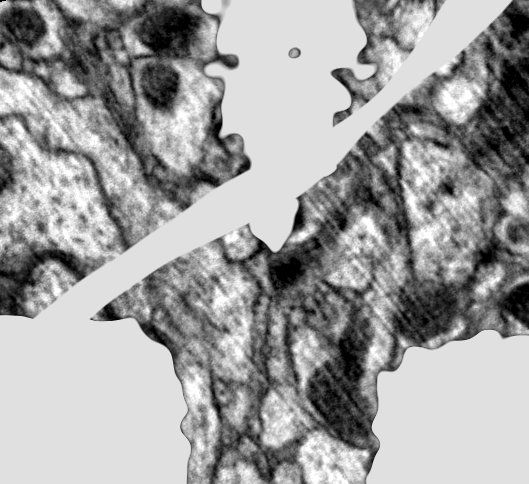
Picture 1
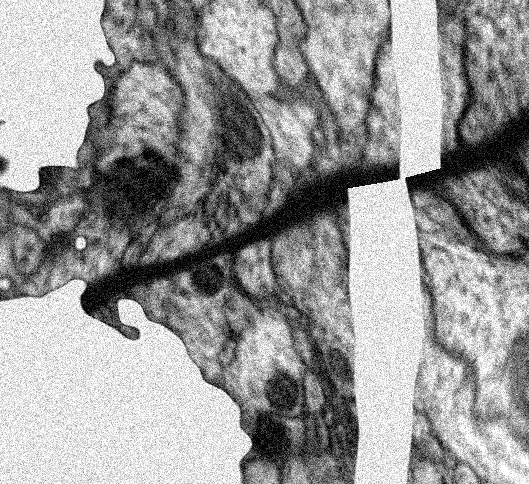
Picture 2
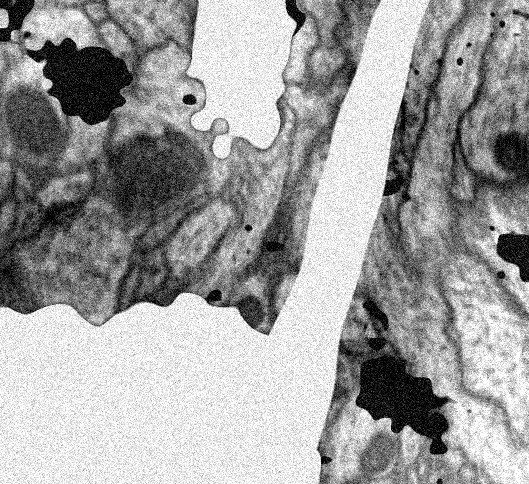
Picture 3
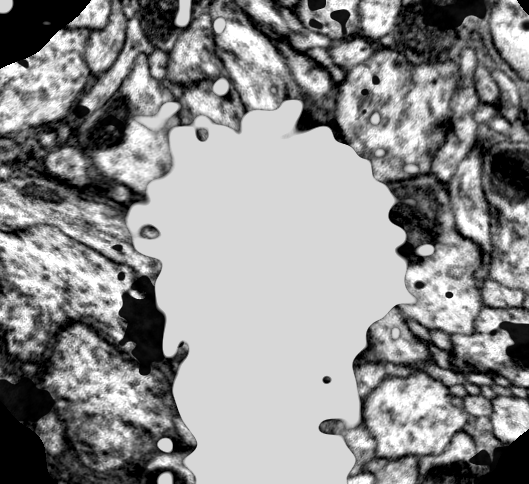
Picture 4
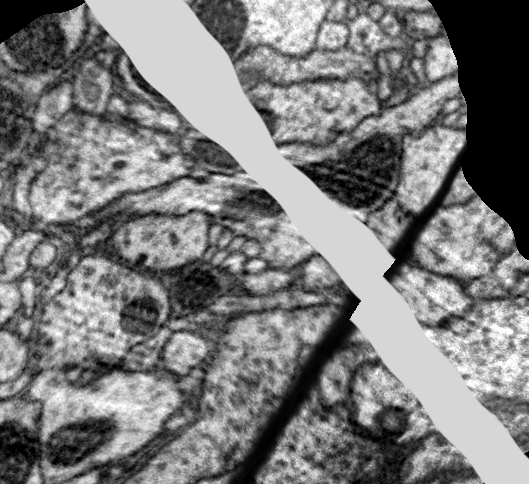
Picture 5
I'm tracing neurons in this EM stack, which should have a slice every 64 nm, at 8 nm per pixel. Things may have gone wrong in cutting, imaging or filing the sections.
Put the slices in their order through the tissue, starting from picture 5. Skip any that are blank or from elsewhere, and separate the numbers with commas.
5, 1, 2, 3, 4

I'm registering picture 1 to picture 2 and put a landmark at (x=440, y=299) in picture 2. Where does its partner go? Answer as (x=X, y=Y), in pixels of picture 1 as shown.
(x=95, y=193)

